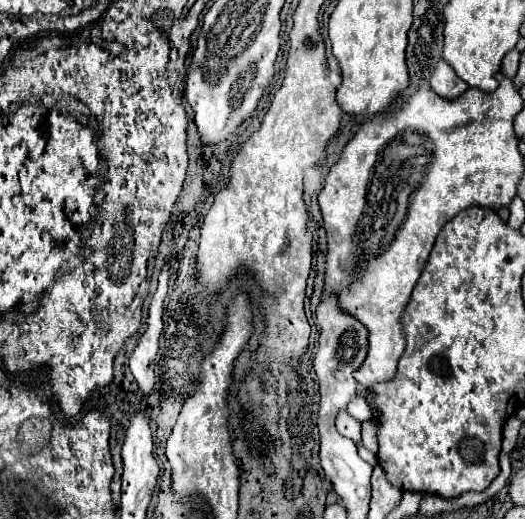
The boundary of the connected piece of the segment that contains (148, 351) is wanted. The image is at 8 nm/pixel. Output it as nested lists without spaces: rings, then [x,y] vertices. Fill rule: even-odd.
[[[165,259],[165,265],[163,265],[163,269],[159,273],[157,291],[151,297],[151,303],[149,303],[147,331],[139,337],[135,349],[133,349],[131,357],[129,357],[131,373],[135,375],[135,381],[139,383],[141,391],[145,395],[153,389],[153,385],[157,381],[153,363],[155,363],[155,355],[159,351],[159,337],[161,337],[161,331],[163,331],[161,315],[163,315],[163,299],[167,295],[167,281],[169,281],[169,261]]]

